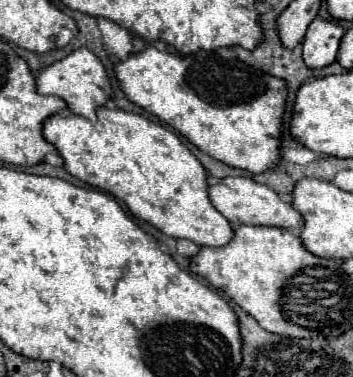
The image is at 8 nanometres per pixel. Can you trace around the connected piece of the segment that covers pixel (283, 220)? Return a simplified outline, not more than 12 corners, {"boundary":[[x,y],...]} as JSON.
{"boundary":[[246,177],[210,185],[232,225],[300,229],[302,215]]}

